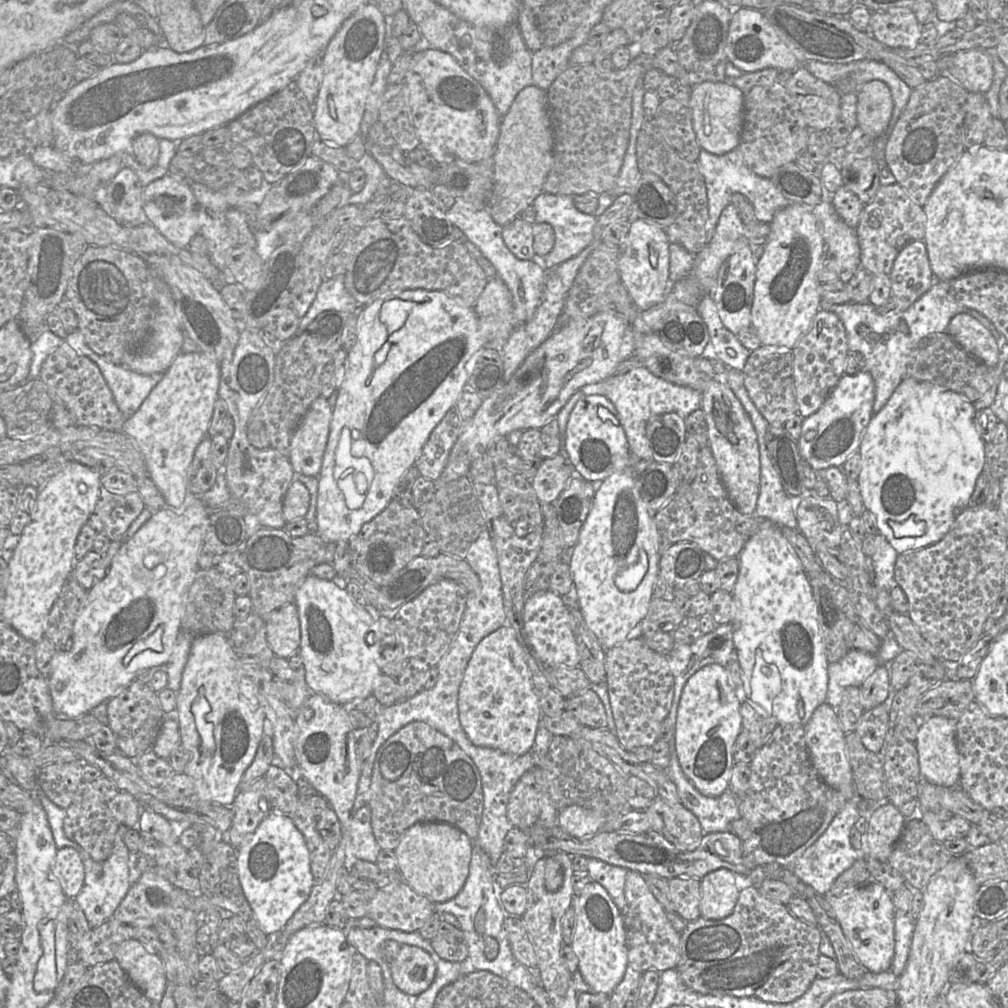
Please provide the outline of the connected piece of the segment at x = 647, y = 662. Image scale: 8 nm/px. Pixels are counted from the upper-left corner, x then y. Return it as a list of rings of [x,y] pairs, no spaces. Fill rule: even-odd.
[[[644,638],[627,639],[605,651],[605,682],[621,746],[632,751],[657,741],[661,726],[672,706],[674,677],[666,656],[651,650]]]

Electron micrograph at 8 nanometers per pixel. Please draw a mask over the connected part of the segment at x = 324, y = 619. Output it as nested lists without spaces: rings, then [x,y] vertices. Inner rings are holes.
[[[308,575],[294,600],[299,615],[299,651],[306,683],[312,692],[341,705],[373,695],[374,680],[382,673],[366,643],[366,635],[375,620],[364,606],[351,599],[344,584]]]

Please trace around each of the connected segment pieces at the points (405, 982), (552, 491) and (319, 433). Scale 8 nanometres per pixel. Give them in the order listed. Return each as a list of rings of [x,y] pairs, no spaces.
[[[402,944],[397,956],[389,963],[389,968],[398,989],[415,998],[432,983],[436,963],[423,949]]]
[[[558,453],[543,459],[536,475],[530,481],[540,503],[554,503],[572,477],[571,463]]]
[[[320,396],[295,429],[288,459],[296,473],[318,477],[326,448],[333,408]]]

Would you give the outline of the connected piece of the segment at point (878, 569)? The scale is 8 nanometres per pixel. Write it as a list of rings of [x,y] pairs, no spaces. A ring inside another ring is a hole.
[[[880,533],[875,536],[875,553],[869,558],[872,584],[888,591],[897,585],[894,579],[894,568],[898,555],[885,536]]]

